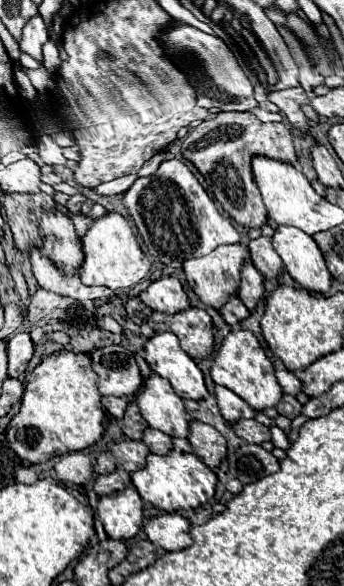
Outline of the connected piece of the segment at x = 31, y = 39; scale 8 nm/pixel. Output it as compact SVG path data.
M34 16L24 26L20 50L34 56L38 62L42 62L42 46L46 40L48 40L48 28L40 16Z

